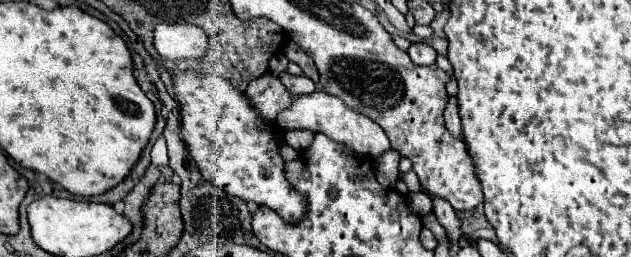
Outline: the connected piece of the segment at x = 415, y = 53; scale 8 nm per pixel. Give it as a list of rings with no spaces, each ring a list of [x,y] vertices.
[[[415,42],[411,44],[411,48],[407,50],[409,58],[415,62],[415,64],[421,64],[421,66],[431,66],[435,64],[435,58],[437,58],[437,52],[433,46],[425,44],[425,42]]]

